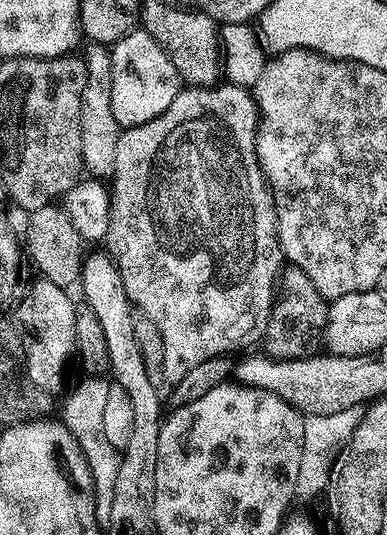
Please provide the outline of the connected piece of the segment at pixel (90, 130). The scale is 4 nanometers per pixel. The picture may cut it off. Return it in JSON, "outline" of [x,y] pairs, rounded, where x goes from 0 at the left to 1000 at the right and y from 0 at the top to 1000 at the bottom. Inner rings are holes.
{"outline":[[[227,82],[227,92],[209,99],[214,116],[220,118],[220,163],[209,170],[209,290],[214,292],[217,318],[238,333],[245,335],[276,335],[297,321],[297,307],[302,305],[302,260],[313,247],[302,222],[292,222],[292,110],[287,108],[287,92],[274,82]]]}

